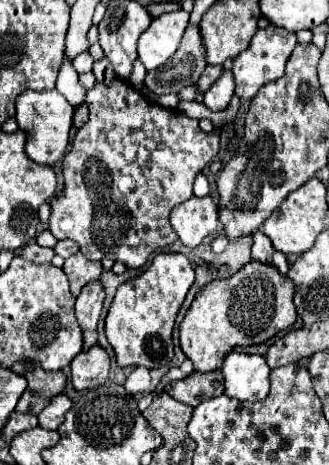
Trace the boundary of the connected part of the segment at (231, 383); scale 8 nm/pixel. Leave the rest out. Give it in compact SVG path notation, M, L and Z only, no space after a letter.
M229 352L221 368L225 376L225 394L237 400L265 400L269 394L269 372L265 358L259 354Z

